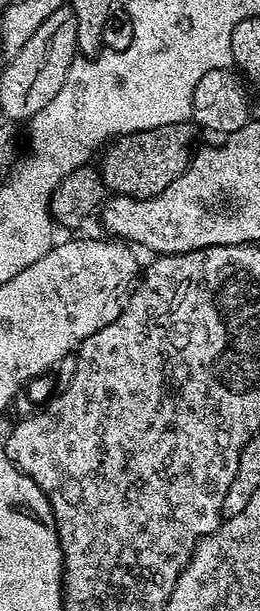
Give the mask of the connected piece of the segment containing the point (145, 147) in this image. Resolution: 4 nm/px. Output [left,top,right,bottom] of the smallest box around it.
[100,121,196,199]

